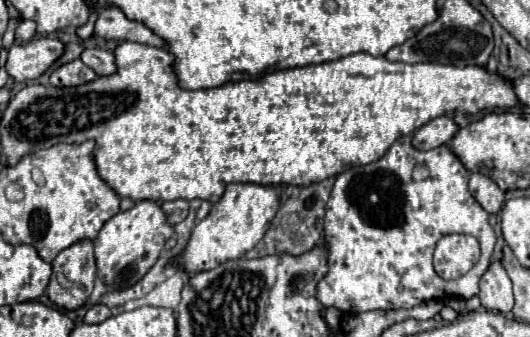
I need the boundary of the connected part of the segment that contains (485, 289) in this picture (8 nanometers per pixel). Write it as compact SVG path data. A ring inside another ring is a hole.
M492 262L480 280L480 302L490 312L508 314L514 308L512 282L500 262Z

